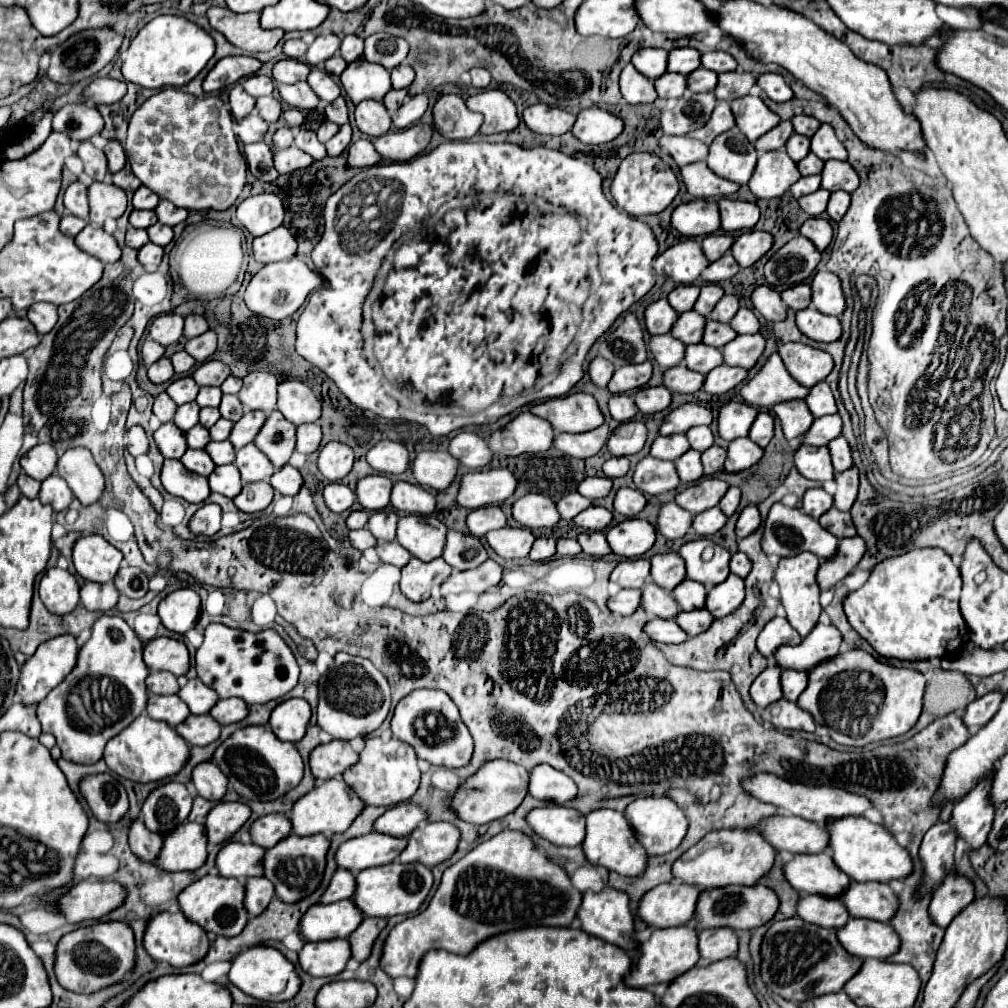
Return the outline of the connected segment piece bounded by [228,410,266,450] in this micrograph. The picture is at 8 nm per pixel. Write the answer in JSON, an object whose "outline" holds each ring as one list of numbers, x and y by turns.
{"outline":[[256,410,256,412,246,412,238,422,234,422,234,428,230,432,230,442,236,450,240,450,242,446,250,444,254,440,254,436,258,434,258,430,262,428,266,420,266,414]]}

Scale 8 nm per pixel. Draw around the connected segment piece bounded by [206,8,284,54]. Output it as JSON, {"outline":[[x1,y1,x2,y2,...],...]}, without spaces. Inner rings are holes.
{"outline":[[210,8,206,18,214,30,226,36,226,40,244,50,246,54,268,52,284,36,282,30,262,30,258,24,258,12,234,14,228,8]]}

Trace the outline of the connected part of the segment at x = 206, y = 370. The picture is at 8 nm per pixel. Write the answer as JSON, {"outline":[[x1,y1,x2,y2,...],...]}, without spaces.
{"outline":[[218,360,202,362,192,374,192,378,200,386,220,386,228,376,230,376,230,368,226,368,226,364,218,362]]}

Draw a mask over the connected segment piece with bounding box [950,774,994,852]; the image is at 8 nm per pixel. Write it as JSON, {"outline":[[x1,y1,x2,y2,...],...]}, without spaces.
{"outline":[[992,774,986,776,986,780,978,784,978,788,974,788,974,792,970,792,966,800,960,800,952,810,950,824,956,836,968,844,970,852,976,852,980,846,986,844,986,832,990,832,990,824,994,818,994,808,986,804,986,788,990,780]]}

